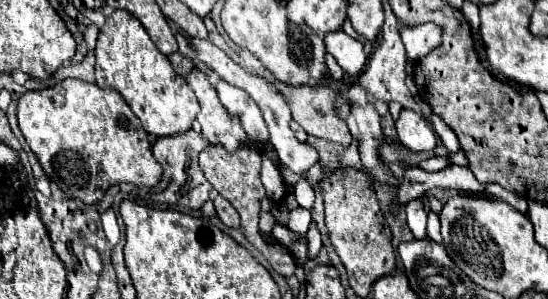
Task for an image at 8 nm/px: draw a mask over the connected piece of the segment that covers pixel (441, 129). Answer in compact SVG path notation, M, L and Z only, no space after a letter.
M432 113L432 129L436 131L436 135L442 139L444 147L450 151L450 153L458 153L460 151L460 143L458 143L458 137L456 133L438 117Z

